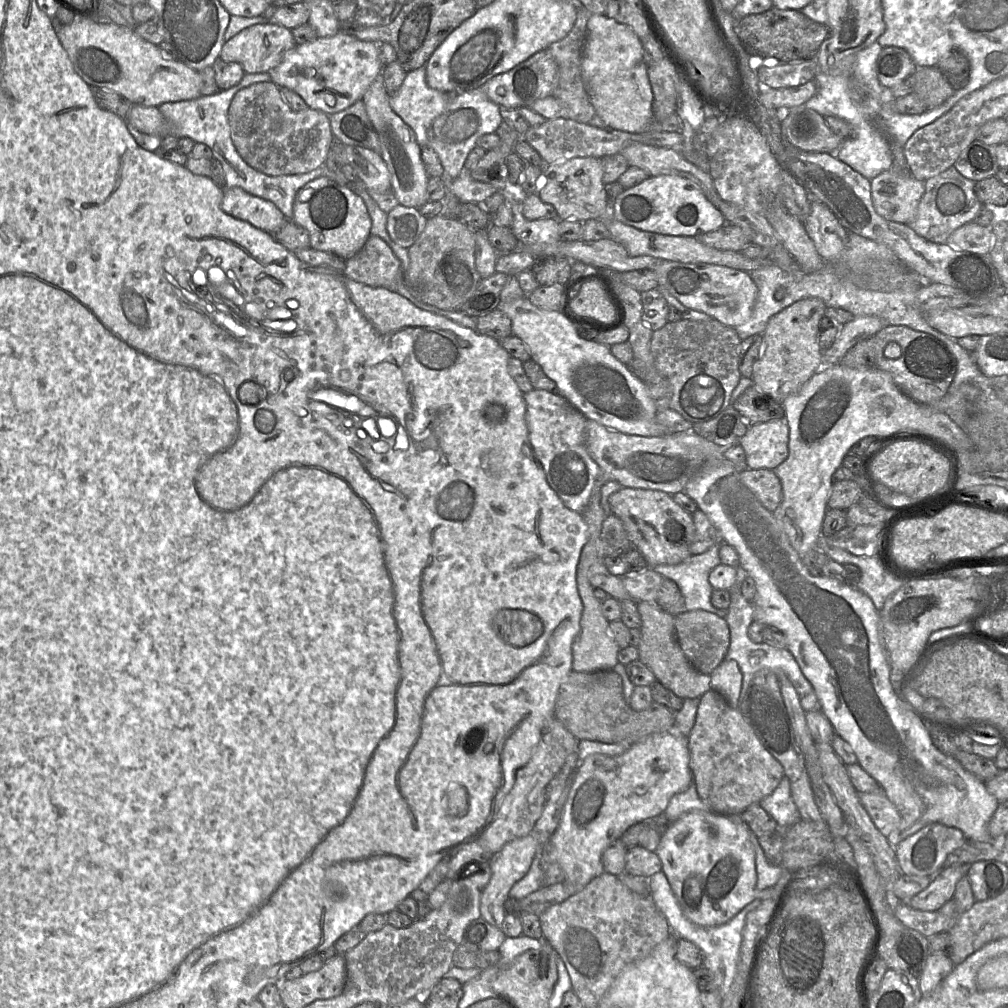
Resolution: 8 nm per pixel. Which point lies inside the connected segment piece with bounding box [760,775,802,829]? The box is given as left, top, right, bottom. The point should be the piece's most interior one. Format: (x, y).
(780, 805)

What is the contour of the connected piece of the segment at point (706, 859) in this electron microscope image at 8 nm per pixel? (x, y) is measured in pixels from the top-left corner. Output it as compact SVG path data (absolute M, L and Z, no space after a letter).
M693 810L671 823L662 836L655 852L662 862L662 872L666 875L684 916L692 923L701 927L723 925L755 899L756 855L750 831L745 821L734 823L727 815Z

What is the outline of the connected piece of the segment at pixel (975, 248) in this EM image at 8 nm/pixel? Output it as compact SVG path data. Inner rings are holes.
M973 221L956 229L945 244L956 250L988 255L993 248L994 233L991 227Z

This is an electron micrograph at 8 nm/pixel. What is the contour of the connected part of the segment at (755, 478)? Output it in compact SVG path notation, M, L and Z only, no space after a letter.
M745 469L739 473L741 482L758 501L773 512L781 503L782 486L772 469Z

